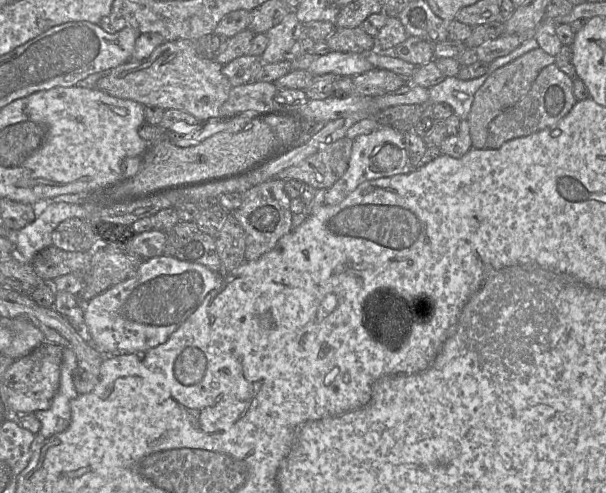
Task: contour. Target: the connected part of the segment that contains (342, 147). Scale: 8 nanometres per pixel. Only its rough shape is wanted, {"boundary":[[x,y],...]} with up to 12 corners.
{"boundary":[[343,137],[279,172],[329,189],[346,171],[353,140]]}

